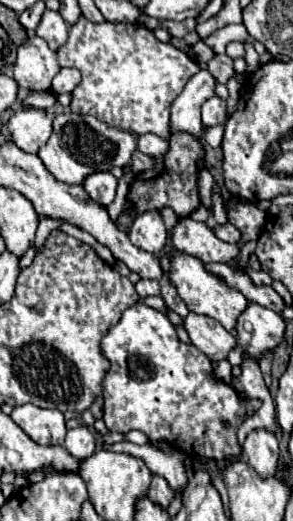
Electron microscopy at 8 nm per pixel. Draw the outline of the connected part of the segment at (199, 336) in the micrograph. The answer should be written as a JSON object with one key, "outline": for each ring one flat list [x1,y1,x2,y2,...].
{"outline":[[190,311,184,317,184,329,188,331,192,343,206,353,210,361,228,357,228,351,236,345,236,339,228,331,222,331,222,327,218,327,218,323,214,323,214,319,208,315]]}

